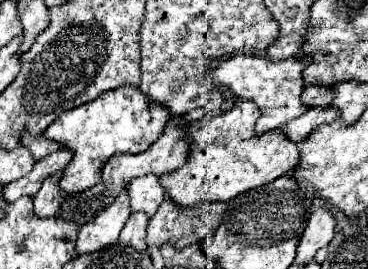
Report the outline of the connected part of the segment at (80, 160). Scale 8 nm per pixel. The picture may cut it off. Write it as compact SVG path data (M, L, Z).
M120 87L102 93L90 103L62 113L42 135L60 143L72 151L72 161L66 165L60 189L64 193L80 193L100 183L104 163L116 153L140 153L146 151L162 133L170 113L164 107L148 103L138 87Z

